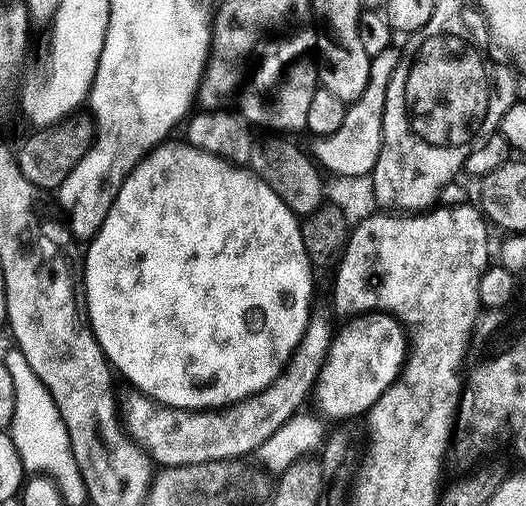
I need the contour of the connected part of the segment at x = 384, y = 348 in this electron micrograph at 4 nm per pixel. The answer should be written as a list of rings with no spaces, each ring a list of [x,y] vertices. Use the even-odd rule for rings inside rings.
[[[367,311],[354,314],[342,323],[345,324],[336,328],[315,386],[315,400],[317,399],[322,411],[320,414],[341,419],[337,421],[345,421],[348,415],[357,415],[360,411],[361,414],[368,412],[377,398],[400,376],[401,369],[407,362],[407,336],[392,315],[386,315],[383,311]]]

